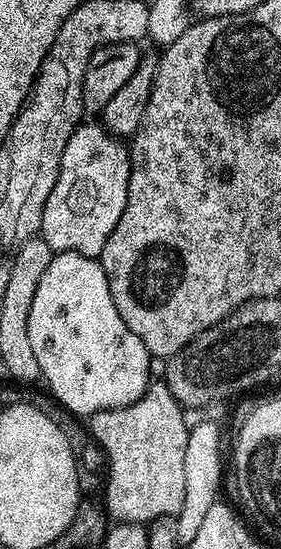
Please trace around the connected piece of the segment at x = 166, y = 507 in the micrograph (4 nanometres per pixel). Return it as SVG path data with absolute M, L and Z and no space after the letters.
M150 381L145 394L135 404L123 408L101 410L88 419L87 429L94 443L105 449L107 481L103 486L103 505L117 522L139 522L148 524L163 516L176 516L183 508L183 459L187 453L187 436L191 429L185 423L186 411L169 391L164 381Z

